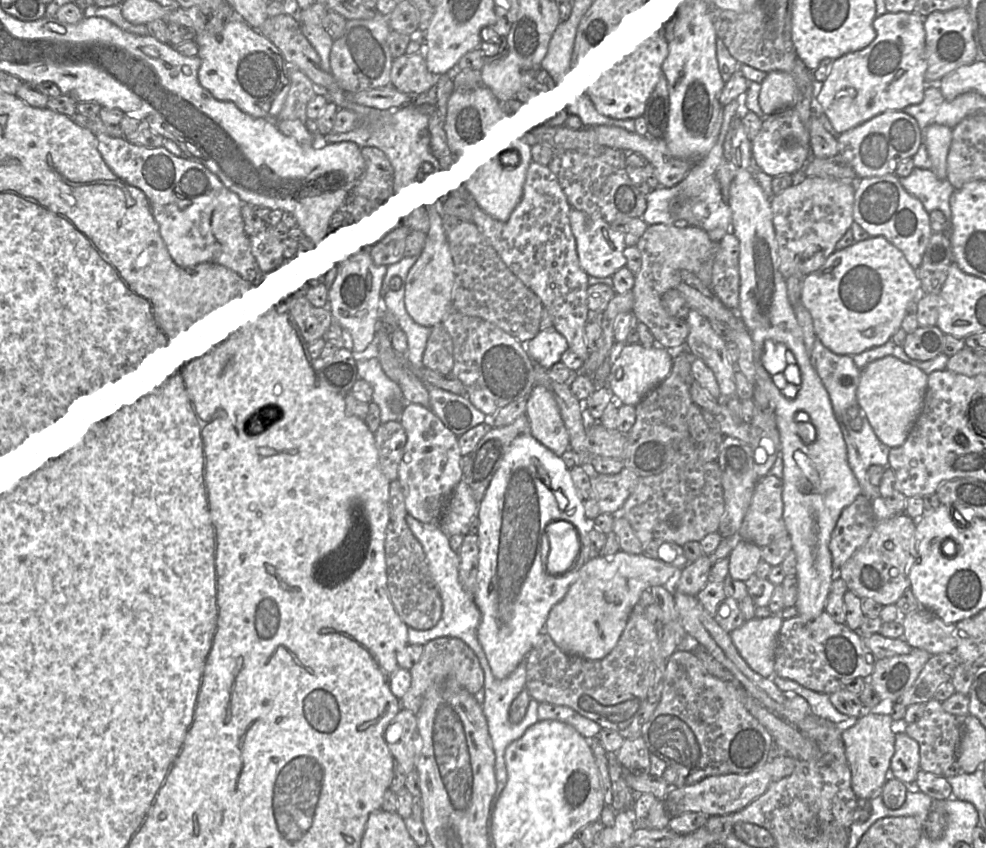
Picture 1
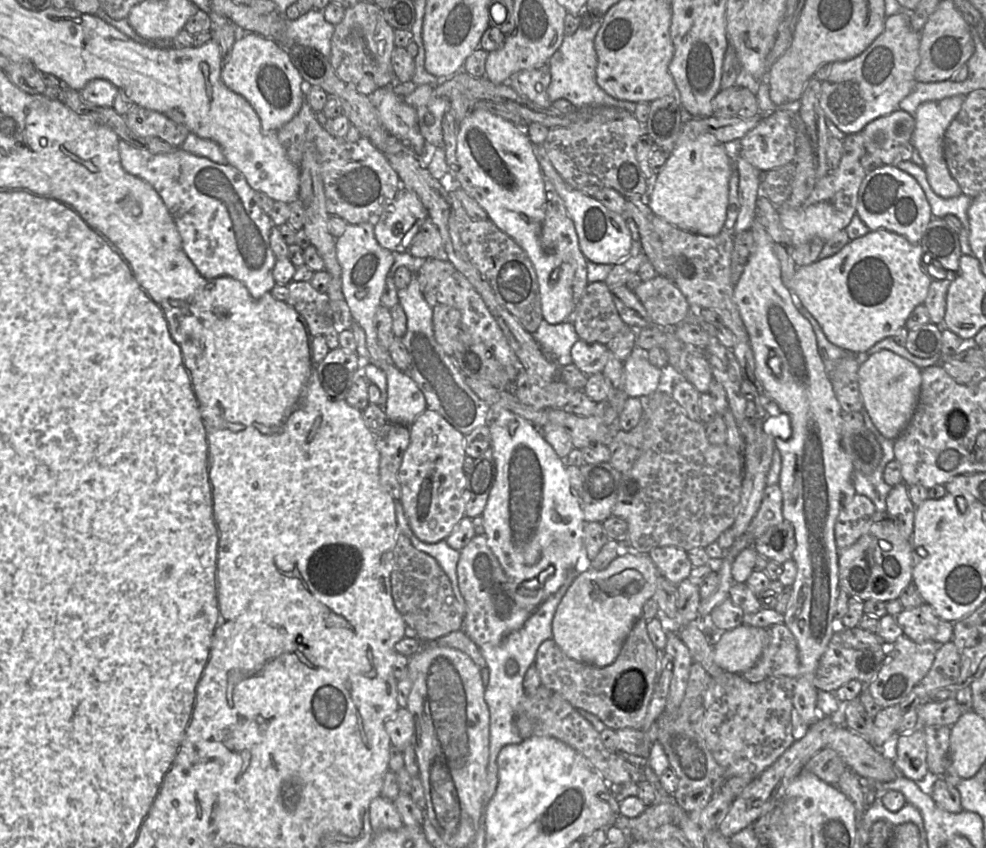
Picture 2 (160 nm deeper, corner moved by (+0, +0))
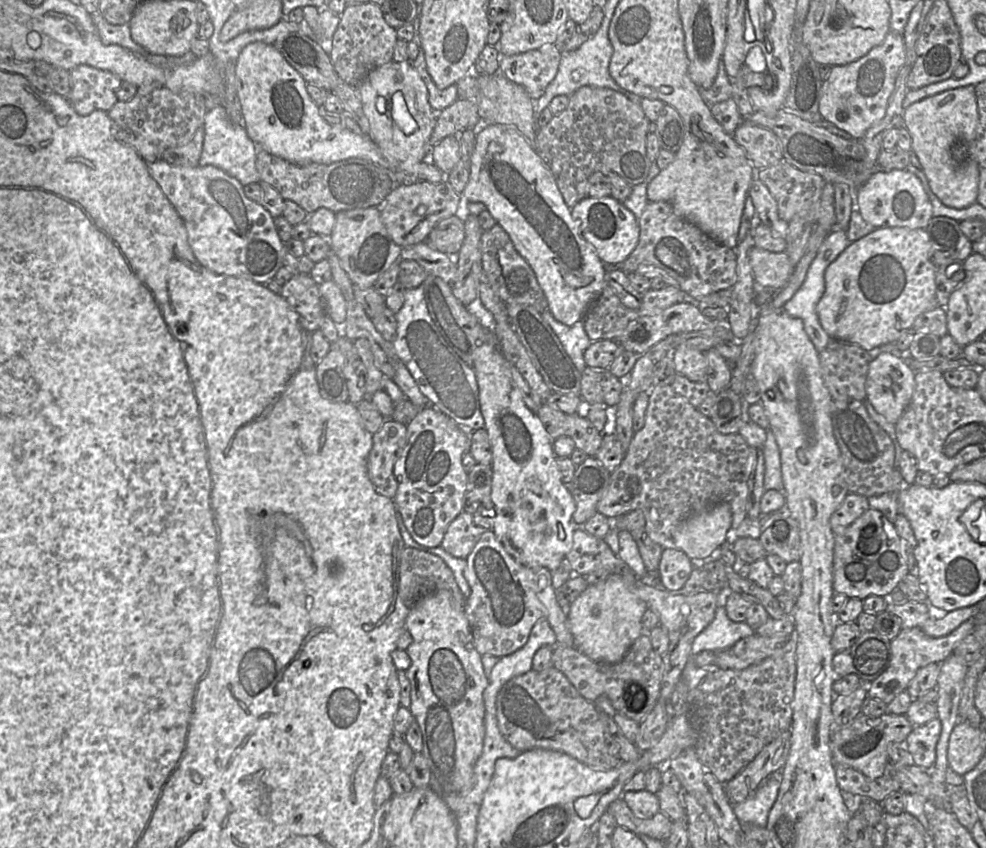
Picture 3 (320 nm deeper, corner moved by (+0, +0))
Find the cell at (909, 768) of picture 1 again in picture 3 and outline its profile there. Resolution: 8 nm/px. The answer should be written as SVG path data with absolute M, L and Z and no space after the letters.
M938 717L912 729L905 742L914 765L925 770L930 770L934 766L940 732L941 722Z

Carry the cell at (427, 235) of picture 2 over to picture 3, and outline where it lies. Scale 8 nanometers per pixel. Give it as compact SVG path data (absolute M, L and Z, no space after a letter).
M454 215L439 221L429 233L426 242L447 255L457 255L464 238L464 222Z

